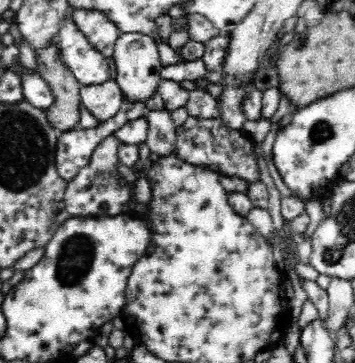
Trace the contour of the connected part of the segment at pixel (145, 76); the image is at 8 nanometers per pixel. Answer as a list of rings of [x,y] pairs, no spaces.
[[[139,31],[120,33],[114,43],[114,63],[116,67],[116,82],[127,100],[145,101],[155,89],[158,89],[161,65],[157,43],[153,36],[145,35]]]

